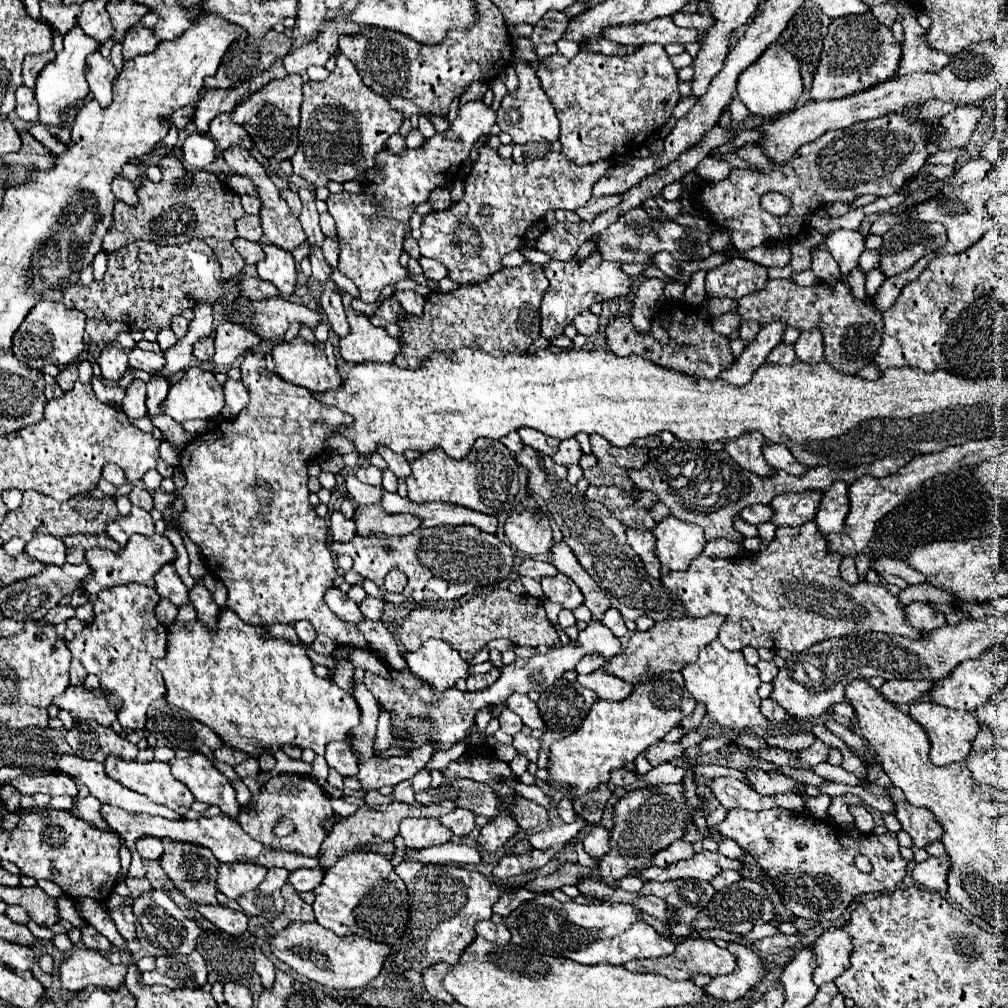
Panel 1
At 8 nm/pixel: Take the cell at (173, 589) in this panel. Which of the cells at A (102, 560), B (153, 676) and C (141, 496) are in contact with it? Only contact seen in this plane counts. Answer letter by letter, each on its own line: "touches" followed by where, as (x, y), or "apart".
A: touches (157, 571)
B: touches (156, 592)
C: apart

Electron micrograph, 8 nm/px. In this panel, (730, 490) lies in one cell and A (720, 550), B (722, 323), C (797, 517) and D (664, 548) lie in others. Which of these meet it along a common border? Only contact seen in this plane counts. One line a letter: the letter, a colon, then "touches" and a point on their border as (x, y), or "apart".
A: touches (724, 540)
B: apart
C: touches (796, 492)
D: touches (691, 524)

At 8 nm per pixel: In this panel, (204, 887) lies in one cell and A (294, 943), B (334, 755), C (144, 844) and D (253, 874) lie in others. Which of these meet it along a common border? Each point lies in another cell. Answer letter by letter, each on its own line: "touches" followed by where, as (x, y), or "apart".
A: apart
B: apart
C: touches (162, 849)
D: touches (218, 877)

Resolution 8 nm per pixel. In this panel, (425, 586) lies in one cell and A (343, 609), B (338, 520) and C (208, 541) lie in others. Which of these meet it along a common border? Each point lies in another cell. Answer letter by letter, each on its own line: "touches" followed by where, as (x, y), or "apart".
A: apart
B: touches (343, 542)
C: touches (330, 551)

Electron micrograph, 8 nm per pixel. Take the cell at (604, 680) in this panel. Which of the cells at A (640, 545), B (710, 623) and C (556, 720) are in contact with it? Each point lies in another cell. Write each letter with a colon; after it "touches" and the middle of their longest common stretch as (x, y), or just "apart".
A: apart
B: touches (617, 676)
C: touches (588, 688)

